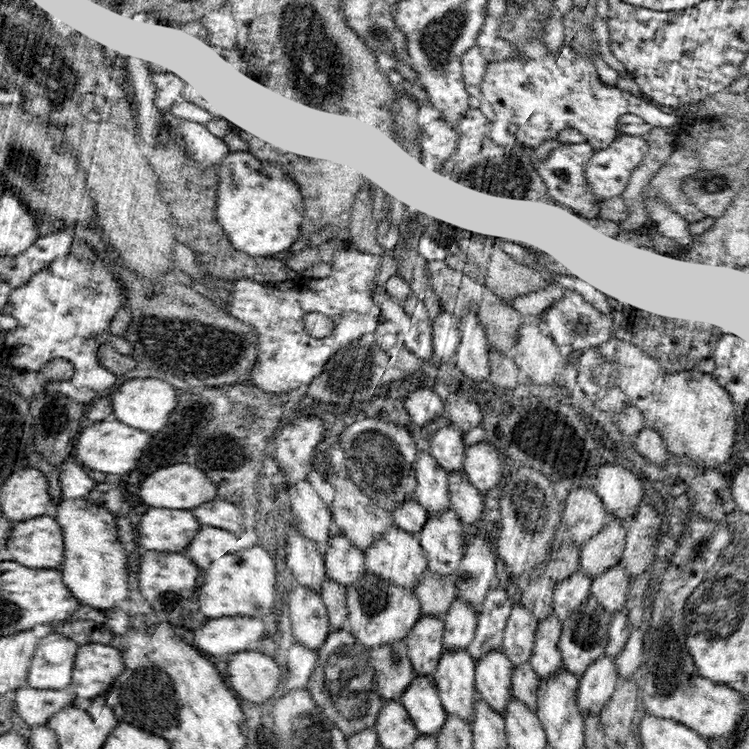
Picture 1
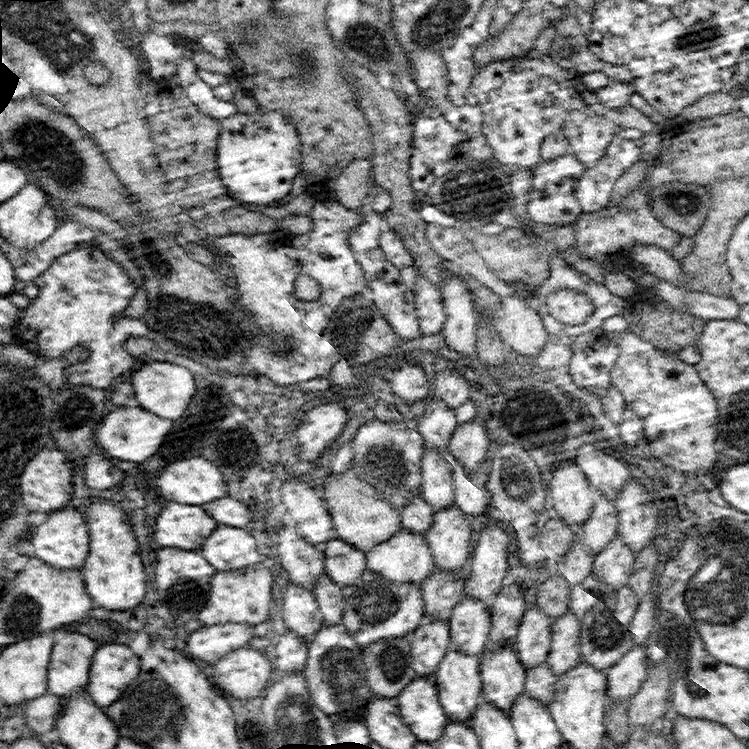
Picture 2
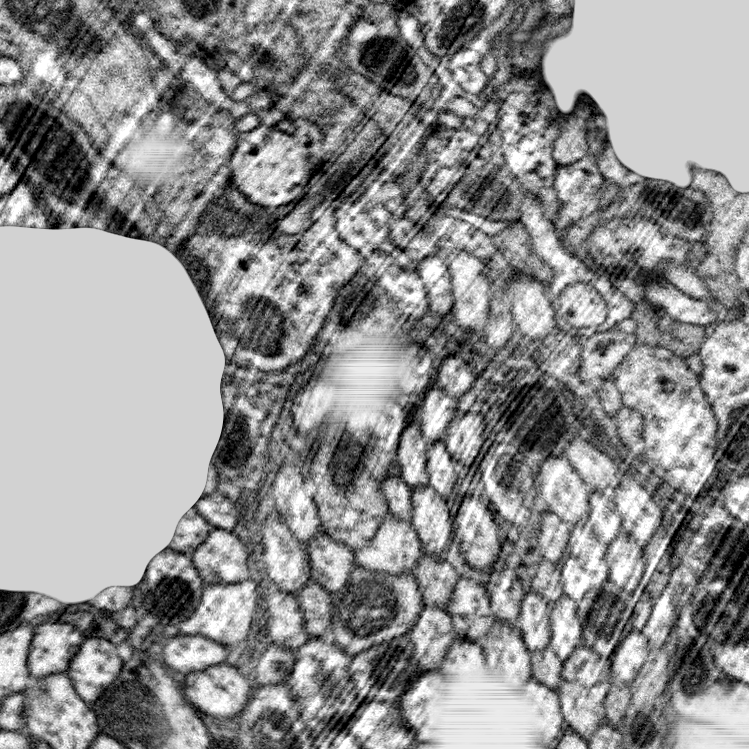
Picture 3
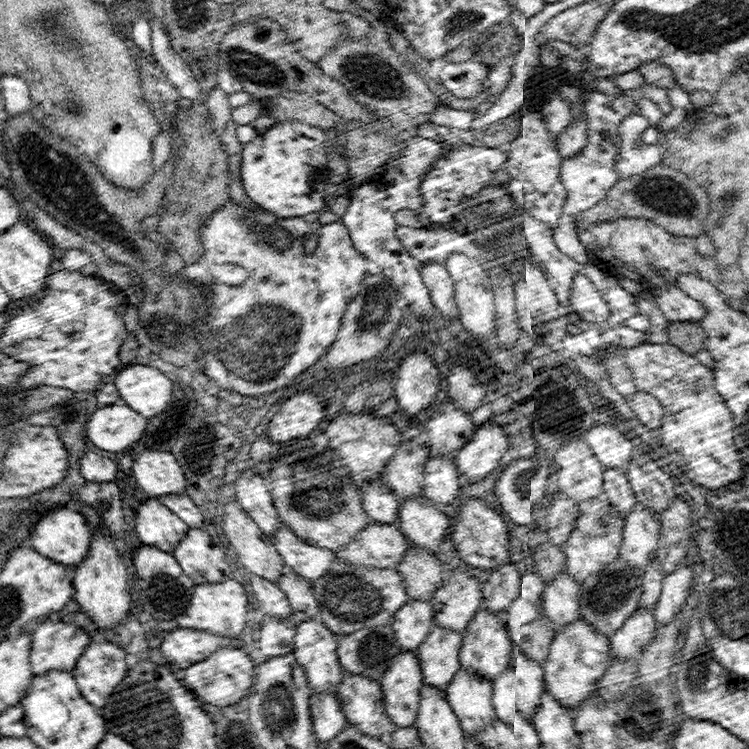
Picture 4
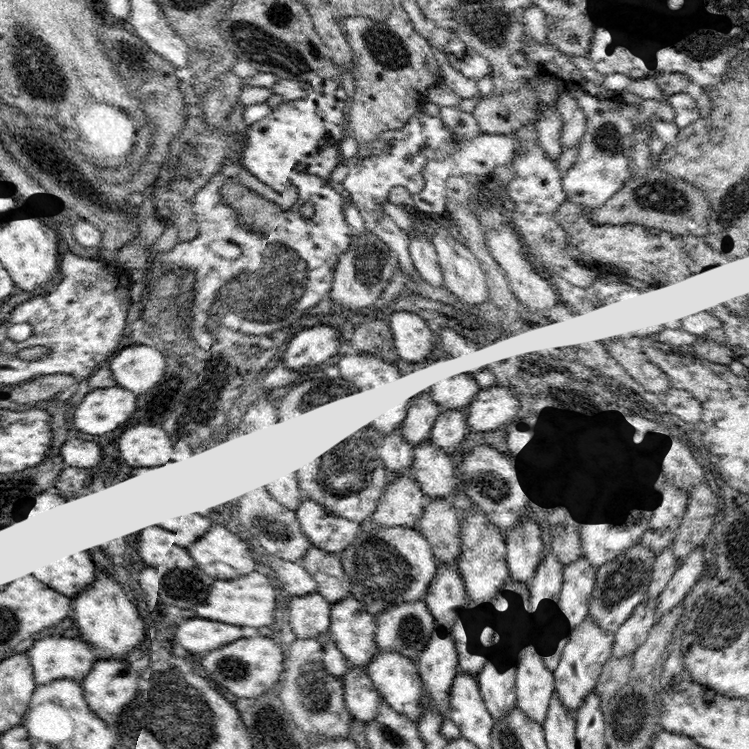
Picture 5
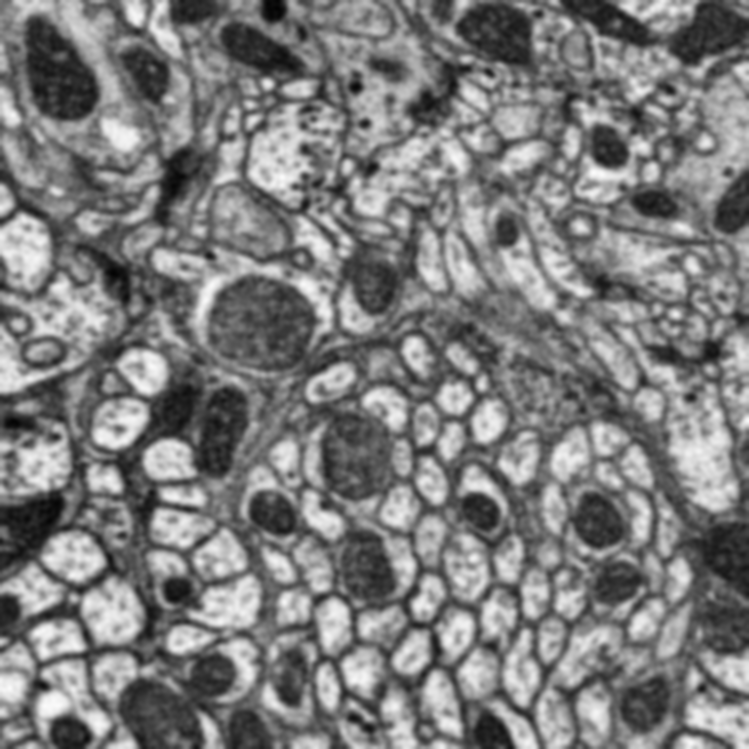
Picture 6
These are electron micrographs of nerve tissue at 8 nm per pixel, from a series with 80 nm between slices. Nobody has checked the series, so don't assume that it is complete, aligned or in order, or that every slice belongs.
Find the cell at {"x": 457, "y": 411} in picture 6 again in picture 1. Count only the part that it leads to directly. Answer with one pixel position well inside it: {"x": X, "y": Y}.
{"x": 447, "y": 448}

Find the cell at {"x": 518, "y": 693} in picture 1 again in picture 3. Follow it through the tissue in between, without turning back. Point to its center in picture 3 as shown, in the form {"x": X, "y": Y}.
{"x": 548, "y": 668}

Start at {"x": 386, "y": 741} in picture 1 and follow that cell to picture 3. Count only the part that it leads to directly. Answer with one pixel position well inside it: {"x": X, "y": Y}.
{"x": 376, "y": 722}

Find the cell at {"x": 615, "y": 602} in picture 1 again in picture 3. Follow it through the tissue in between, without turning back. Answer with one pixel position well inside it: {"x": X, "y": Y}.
{"x": 626, "y": 562}

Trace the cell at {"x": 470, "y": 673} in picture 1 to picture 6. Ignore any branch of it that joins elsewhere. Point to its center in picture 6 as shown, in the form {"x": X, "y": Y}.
{"x": 455, "y": 629}

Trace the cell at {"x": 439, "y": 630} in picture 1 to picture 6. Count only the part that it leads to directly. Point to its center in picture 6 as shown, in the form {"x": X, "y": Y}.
{"x": 432, "y": 593}

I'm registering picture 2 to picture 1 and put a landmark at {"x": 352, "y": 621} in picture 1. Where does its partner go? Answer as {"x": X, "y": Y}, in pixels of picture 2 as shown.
{"x": 347, "y": 626}

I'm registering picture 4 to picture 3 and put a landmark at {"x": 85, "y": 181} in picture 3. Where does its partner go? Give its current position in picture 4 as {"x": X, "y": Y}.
{"x": 87, "y": 206}

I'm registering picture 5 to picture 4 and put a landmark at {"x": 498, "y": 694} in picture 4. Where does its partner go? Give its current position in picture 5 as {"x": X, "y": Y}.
{"x": 520, "y": 692}

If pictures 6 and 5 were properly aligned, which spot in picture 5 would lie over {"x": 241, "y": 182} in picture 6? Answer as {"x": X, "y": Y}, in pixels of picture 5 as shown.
{"x": 244, "y": 171}

